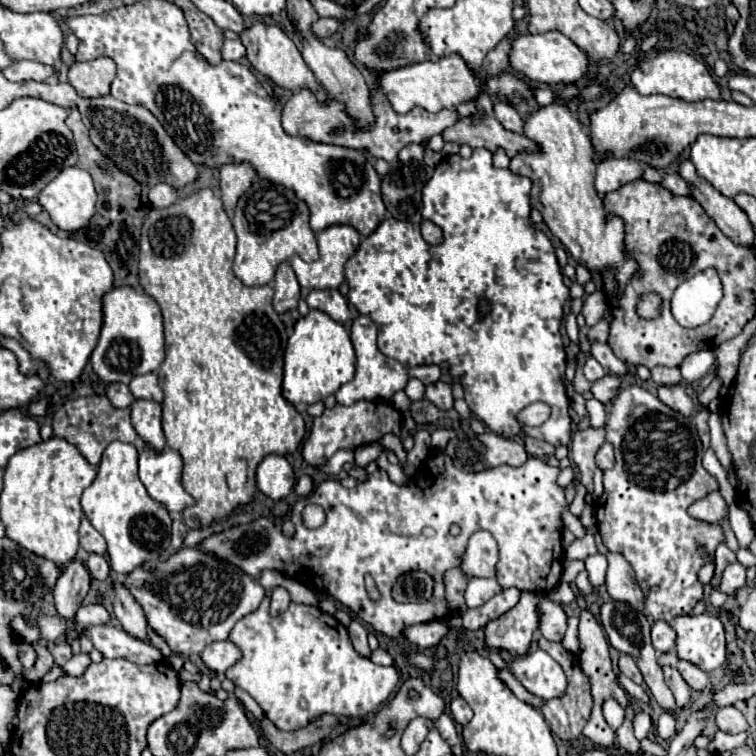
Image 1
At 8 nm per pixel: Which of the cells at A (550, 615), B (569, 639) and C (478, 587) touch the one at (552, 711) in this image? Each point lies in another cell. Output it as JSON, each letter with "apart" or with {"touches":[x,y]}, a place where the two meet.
{"A":{"touches":[550,640]},"B":{"touches":[568,650]},"C":"apart"}

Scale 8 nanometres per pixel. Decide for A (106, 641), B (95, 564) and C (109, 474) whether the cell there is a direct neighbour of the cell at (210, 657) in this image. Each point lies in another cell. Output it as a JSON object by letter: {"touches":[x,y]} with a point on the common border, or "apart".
{"A":"apart","B":"apart","C":"apart"}

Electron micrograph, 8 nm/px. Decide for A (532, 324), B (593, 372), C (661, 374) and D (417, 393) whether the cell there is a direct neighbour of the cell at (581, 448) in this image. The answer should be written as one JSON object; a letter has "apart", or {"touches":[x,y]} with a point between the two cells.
{"A":{"touches":[570,438]},"B":"apart","C":"apart","D":"apart"}

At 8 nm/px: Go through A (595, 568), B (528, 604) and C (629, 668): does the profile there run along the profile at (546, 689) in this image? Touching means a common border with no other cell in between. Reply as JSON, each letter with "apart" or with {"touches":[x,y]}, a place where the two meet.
{"A":"apart","B":{"touches":[519,655]},"C":"apart"}

